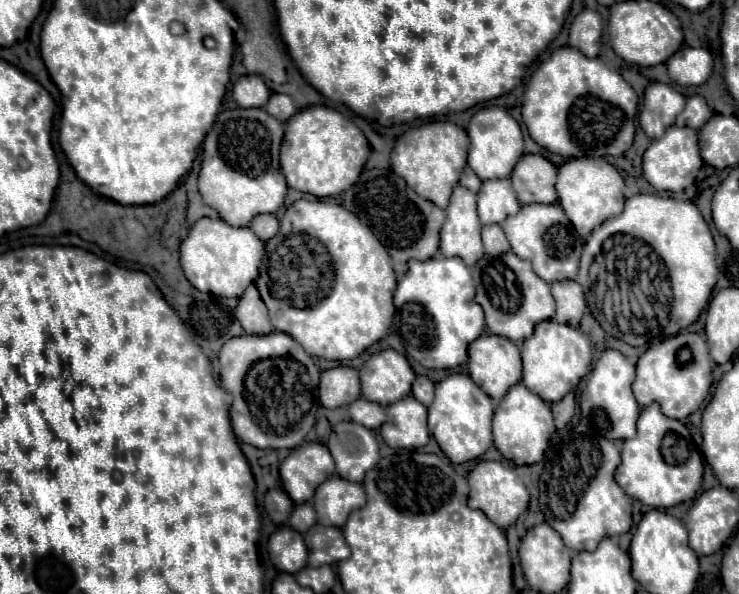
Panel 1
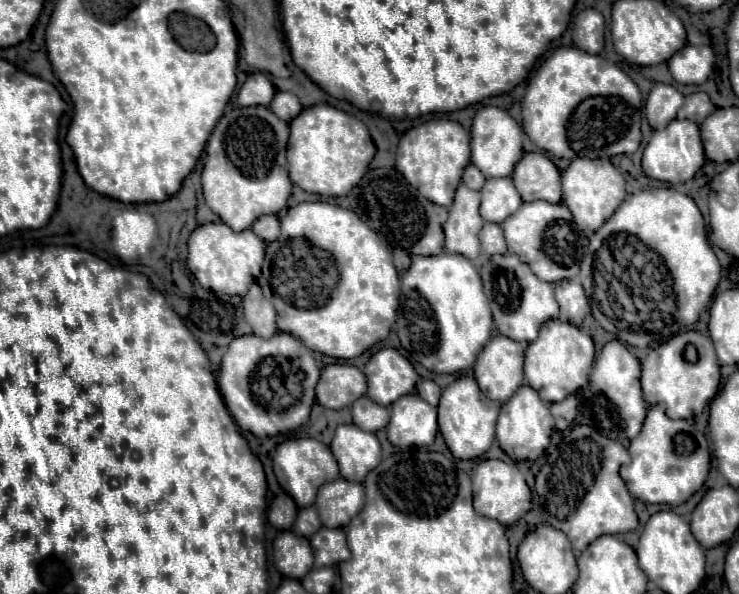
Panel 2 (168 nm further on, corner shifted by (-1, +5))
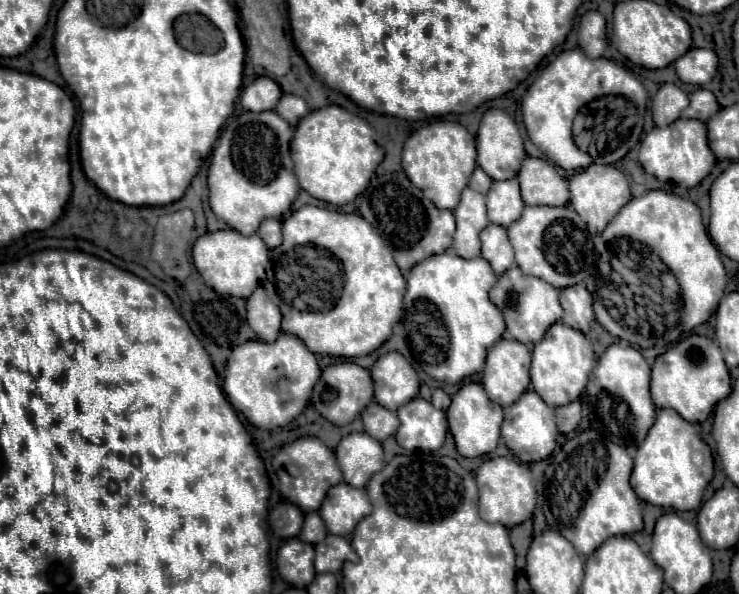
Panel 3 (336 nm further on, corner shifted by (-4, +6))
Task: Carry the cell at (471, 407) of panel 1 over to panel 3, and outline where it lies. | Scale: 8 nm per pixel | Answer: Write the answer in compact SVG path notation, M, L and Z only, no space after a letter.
M476 382L464 384L458 390L458 394L452 398L452 404L450 404L446 416L448 416L448 426L450 426L450 432L454 436L456 448L462 456L466 456L466 458L484 456L484 454L490 454L498 446L504 410L502 410L502 406L498 406L496 402L492 402L488 398L482 384L476 384Z

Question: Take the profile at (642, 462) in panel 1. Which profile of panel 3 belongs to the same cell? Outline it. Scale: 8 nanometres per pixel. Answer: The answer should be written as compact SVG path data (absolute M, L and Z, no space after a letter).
M658 410L652 430L638 446L630 484L644 502L674 510L694 510L700 506L704 488L714 476L714 460L710 446L698 436L694 424L686 422L674 410Z

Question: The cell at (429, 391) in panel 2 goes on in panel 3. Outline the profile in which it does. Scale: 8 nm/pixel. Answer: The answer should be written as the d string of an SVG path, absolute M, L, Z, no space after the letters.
M434 390L432 392L432 404L438 408L438 410L448 410L448 406L450 406L450 396L444 392L444 390Z

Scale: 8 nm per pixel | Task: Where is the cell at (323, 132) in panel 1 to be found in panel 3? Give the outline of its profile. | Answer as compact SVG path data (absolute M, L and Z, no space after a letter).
M332 104L310 112L298 122L292 140L292 160L300 186L310 196L334 206L352 202L366 190L376 166L384 160L384 148L372 136L366 120L340 106Z

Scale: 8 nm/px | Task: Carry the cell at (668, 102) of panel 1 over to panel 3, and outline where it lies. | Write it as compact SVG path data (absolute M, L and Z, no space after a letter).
M662 84L652 98L652 118L656 126L668 126L680 118L680 112L688 106L688 94L674 84Z

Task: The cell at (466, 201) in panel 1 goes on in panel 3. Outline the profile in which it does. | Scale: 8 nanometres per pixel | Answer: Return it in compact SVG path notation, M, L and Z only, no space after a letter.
M466 188L462 192L460 204L454 208L456 216L456 234L454 234L454 252L462 258L480 256L480 230L488 226L486 218L486 196Z

